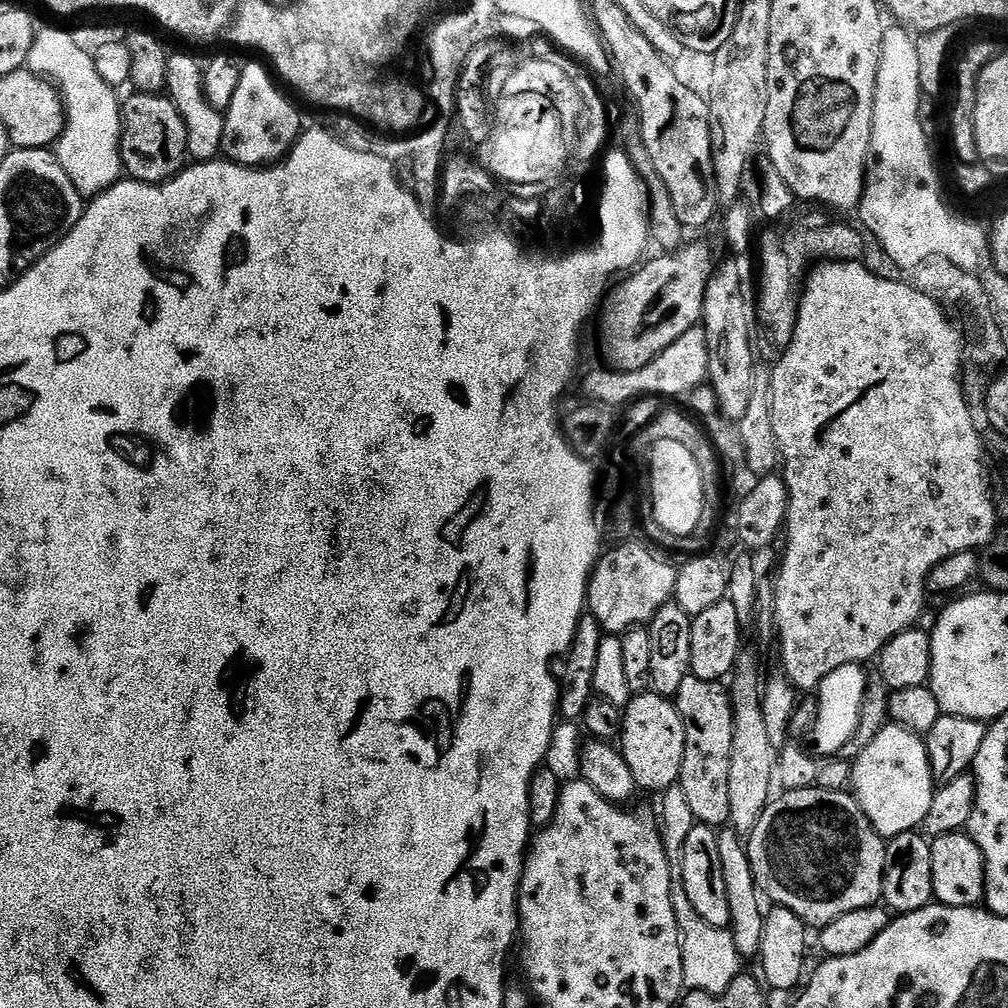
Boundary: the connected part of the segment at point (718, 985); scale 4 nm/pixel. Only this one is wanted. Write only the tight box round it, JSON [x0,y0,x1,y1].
[672,878,742,996]

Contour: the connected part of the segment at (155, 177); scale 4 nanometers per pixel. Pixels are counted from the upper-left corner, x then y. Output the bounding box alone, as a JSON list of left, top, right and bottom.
[120,91,190,184]

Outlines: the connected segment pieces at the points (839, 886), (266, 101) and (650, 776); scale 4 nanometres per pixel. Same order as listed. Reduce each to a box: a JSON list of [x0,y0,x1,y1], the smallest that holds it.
[[746,786,886,930],[219,64,302,166],[619,690,686,794]]

